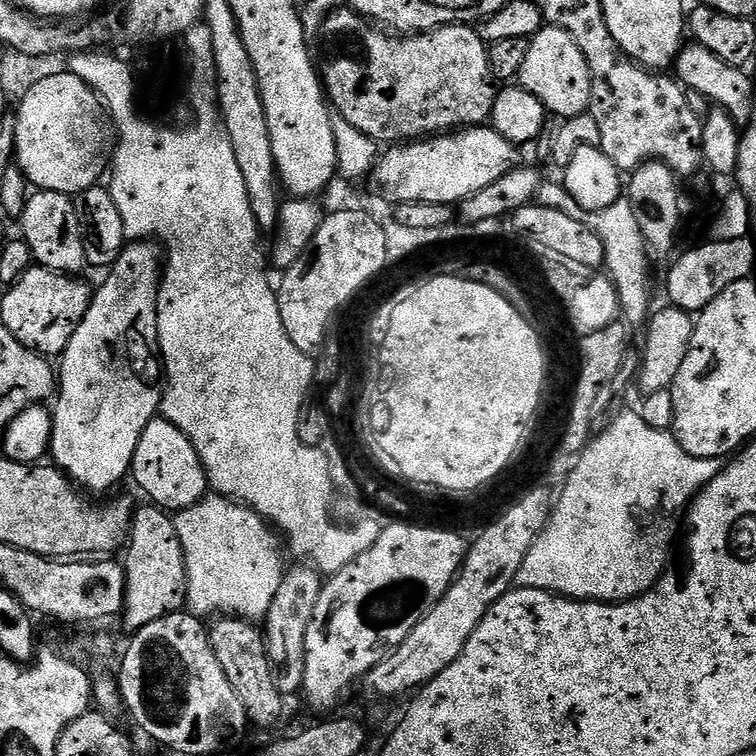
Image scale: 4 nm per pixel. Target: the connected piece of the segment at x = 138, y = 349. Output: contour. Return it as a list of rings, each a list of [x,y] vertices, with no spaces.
[[[132,242],[120,251],[119,258],[107,269],[104,285],[97,292],[95,289],[89,299],[86,314],[59,361],[60,368],[58,364],[56,408],[51,409],[50,460],[85,493],[108,492],[123,476],[129,475],[139,438],[160,410],[162,360],[156,295],[160,289],[162,256],[158,248],[156,253],[155,247],[152,242]]]

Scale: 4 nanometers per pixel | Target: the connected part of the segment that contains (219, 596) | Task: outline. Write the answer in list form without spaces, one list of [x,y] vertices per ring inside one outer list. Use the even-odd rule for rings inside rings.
[[[208,494],[196,505],[177,511],[174,519],[188,571],[187,611],[201,618],[223,614],[228,618],[239,618],[249,622],[267,617],[270,602],[274,602],[274,594],[278,594],[280,577],[286,571],[286,564],[280,561],[277,533],[270,527],[269,521],[252,509],[245,508],[243,504],[219,494]]]

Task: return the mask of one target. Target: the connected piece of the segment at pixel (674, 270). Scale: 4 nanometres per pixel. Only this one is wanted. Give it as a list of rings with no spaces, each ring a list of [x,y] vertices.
[[[748,236],[742,239],[708,240],[706,244],[684,253],[673,264],[666,280],[669,303],[675,308],[696,314],[730,283],[747,277],[754,260],[754,244],[751,240]]]

